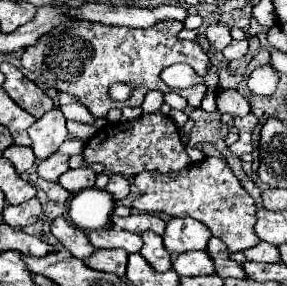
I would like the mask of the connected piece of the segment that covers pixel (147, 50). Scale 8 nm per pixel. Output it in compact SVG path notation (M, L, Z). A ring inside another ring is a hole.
M71 20L43 34L33 46L25 48L21 64L29 72L33 72L45 86L75 96L83 106L87 106L93 118L105 118L107 110L113 106L141 106L149 90L167 94L171 88L159 78L159 74L171 64L185 62L199 76L207 74L207 68L211 64L209 56L203 52L199 42L179 40L179 30L183 30L183 22L177 20L163 20L155 26L149 26L147 30ZM117 82L135 86L127 102L115 102L109 96L109 86Z

